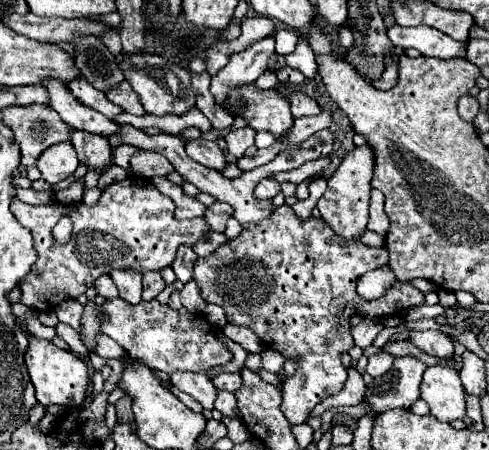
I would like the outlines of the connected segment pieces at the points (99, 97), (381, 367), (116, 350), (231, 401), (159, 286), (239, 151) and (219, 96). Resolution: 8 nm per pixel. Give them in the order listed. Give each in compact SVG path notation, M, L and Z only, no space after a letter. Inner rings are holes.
M74 79L74 81L68 83L68 87L70 87L70 91L76 95L76 99L80 99L84 105L100 111L100 113L106 115L108 119L114 119L114 117L118 117L120 113L124 113L122 107L114 105L112 101L108 101L108 97L106 97L102 91L94 89L86 79Z
M380 351L376 355L370 355L368 357L368 365L366 365L366 373L372 375L372 377L384 375L392 367L392 361L394 361L394 357L388 355L388 353L384 353L384 351Z
M100 333L96 339L98 339L98 349L96 349L98 355L110 357L110 359L118 359L118 357L124 357L126 355L124 349L120 345L116 345L116 341L112 341L108 335Z
M218 391L218 397L216 397L216 403L214 403L214 409L218 409L224 417L240 417L240 413L236 411L236 397L234 397L232 393Z
M148 273L148 275L144 275L144 279L142 279L142 287L144 287L142 299L144 299L144 301L152 301L152 299L156 299L156 295L166 287L166 283L164 283L164 279L160 277L160 273Z
M244 127L244 129L236 129L236 131L226 133L224 141L226 141L228 153L234 157L242 157L244 151L250 145L254 145L254 135L256 135L256 131L252 127Z
M266 37L242 53L230 57L228 65L220 69L210 83L210 93L216 99L216 105L222 107L232 91L244 83L254 83L268 67L268 59L274 55L274 37Z

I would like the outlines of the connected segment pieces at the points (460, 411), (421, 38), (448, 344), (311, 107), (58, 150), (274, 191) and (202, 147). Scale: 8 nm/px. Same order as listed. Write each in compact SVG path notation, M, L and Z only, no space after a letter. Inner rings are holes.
M428 367L422 377L420 397L438 421L452 423L466 417L466 391L456 369Z
M394 25L388 29L388 37L396 47L402 47L402 49L414 47L426 57L438 57L438 59L464 57L464 47L466 47L466 43L454 41L442 31L436 31L426 25L420 25L420 27Z
M404 329L404 333L408 333L408 341L412 341L416 347L420 347L428 355L436 355L436 357L452 357L454 355L452 339L440 331Z
M292 91L288 95L288 99L290 99L290 105L292 105L292 115L294 117L312 117L312 115L322 113L320 105L314 99L310 99L308 95L304 95L302 91Z
M58 143L48 147L48 151L38 157L36 167L42 173L42 179L52 185L70 177L78 167L78 157L72 143Z
M268 177L260 179L254 189L256 199L274 199L278 193L280 193L280 183L276 183L274 179L268 179Z
M204 137L202 139L186 139L186 153L200 165L216 169L216 171L224 169L224 165L226 165L226 157L222 155L220 147L214 141L208 141Z

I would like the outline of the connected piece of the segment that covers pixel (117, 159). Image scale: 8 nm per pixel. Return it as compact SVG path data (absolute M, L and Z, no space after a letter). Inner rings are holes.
M122 145L114 150L114 163L124 169L129 168L129 161L131 156L137 151L131 145Z

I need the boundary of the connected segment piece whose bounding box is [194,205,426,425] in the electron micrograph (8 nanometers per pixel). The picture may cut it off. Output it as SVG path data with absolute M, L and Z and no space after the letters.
M282 205L276 207L262 223L244 223L244 229L236 239L230 239L212 255L200 257L194 267L194 281L204 301L216 303L226 311L228 323L252 329L266 343L266 347L296 363L296 373L282 383L282 413L292 425L300 425L324 397L336 395L348 377L340 355L354 347L352 317L360 315L368 319L382 319L390 315L402 315L406 309L426 303L424 293L410 283L394 285L376 301L362 299L356 293L358 277L386 263L386 247L370 247L360 239L346 239L334 233L324 219L308 217L302 221L290 205Z

